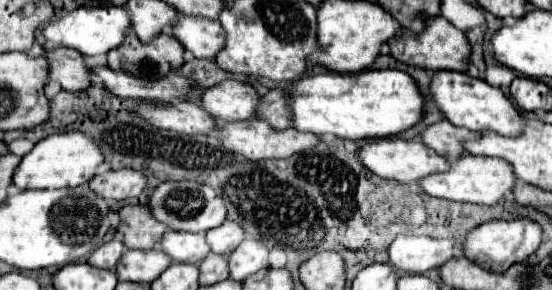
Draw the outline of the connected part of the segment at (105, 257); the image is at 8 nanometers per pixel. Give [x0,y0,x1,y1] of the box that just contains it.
[87,240,125,270]

